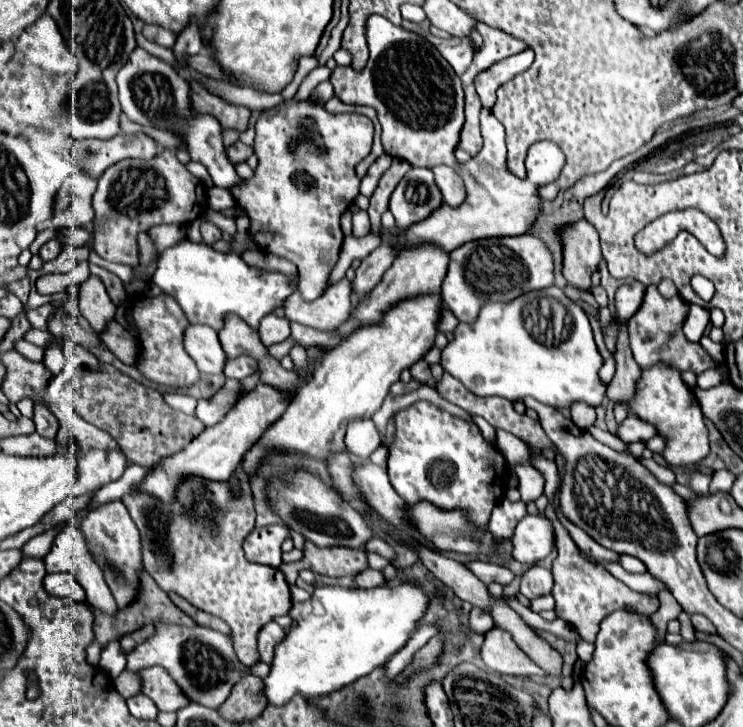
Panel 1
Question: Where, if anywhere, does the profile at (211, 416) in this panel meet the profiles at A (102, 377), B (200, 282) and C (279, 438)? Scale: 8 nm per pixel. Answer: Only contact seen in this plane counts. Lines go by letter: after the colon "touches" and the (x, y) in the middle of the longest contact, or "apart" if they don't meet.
A: touches (199, 420)
B: apart
C: apart

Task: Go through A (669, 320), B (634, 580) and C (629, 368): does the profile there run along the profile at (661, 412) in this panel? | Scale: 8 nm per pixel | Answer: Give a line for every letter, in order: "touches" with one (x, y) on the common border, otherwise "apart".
A: touches (664, 362)
B: apart
C: touches (635, 386)

